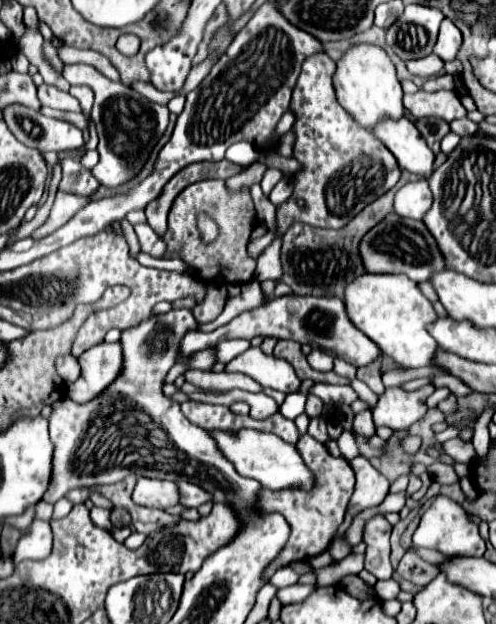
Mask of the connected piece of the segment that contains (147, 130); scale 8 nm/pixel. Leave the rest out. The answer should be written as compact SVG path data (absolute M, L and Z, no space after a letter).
M65 65L63 77L71 85L87 85L95 93L95 103L91 109L91 121L97 127L99 135L99 163L91 169L91 173L99 179L101 185L117 187L125 181L129 181L133 175L139 173L139 169L145 165L151 149L159 141L159 137L165 133L169 123L169 109L167 105L151 103L147 97L139 95L131 87L123 83L109 81L105 75L101 75L93 65Z

